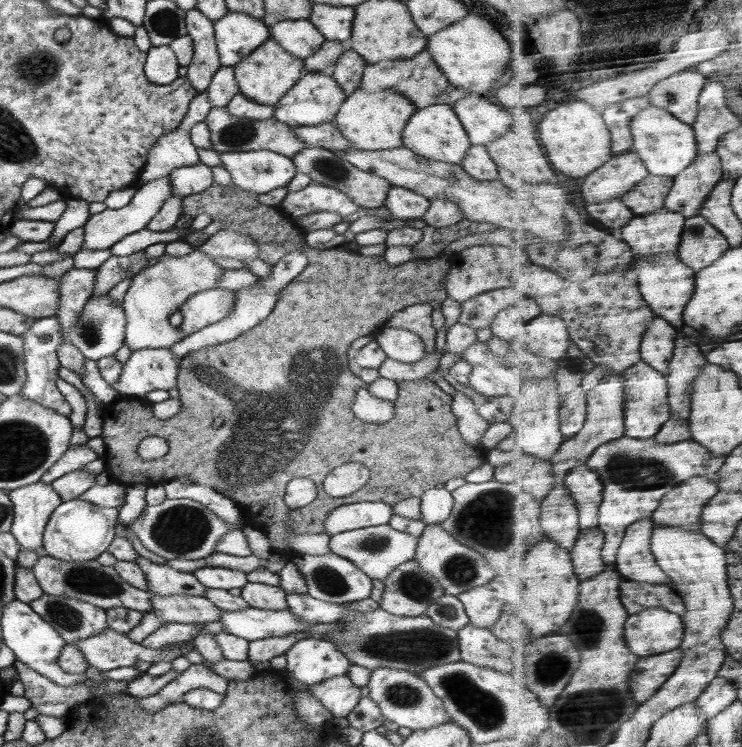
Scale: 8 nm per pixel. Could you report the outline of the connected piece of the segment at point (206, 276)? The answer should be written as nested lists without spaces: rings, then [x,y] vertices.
[[[195,248],[186,256],[174,257],[163,254],[157,264],[142,270],[131,278],[122,309],[126,317],[125,344],[130,350],[170,348],[185,336],[179,327],[170,324],[170,315],[178,311],[192,295],[216,287],[222,268]]]

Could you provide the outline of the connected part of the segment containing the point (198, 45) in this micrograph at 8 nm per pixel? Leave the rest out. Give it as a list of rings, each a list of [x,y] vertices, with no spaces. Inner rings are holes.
[[[194,8],[186,11],[185,25],[187,35],[193,40],[194,52],[185,77],[199,95],[205,95],[214,73],[221,65],[213,20]]]

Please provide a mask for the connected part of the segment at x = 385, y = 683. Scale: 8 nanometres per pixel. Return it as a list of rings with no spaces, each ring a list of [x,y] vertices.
[[[378,667],[371,670],[367,696],[378,704],[385,720],[412,731],[428,730],[450,722],[444,702],[433,693],[428,683],[417,674],[403,669]]]

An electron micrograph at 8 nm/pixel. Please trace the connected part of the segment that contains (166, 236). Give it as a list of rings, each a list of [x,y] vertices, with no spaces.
[[[191,227],[180,230],[172,229],[166,232],[153,232],[147,229],[140,230],[140,232],[134,232],[134,234],[124,236],[120,242],[116,242],[116,244],[109,249],[109,254],[116,257],[132,256],[132,254],[136,254],[136,252],[145,251],[153,244],[182,240],[193,231]]]

